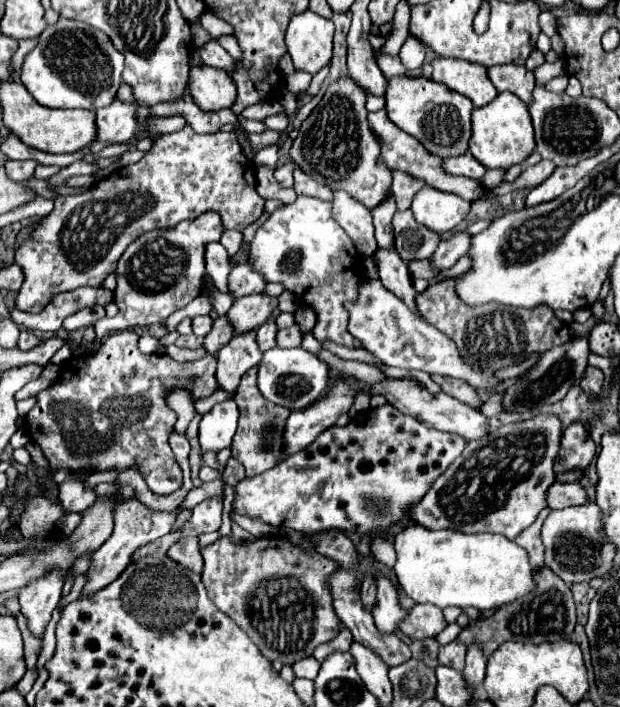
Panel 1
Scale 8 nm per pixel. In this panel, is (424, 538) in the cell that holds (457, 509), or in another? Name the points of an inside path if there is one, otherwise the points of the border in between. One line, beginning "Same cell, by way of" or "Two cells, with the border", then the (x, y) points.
Two cells, with the border (412, 522), (431, 530), (449, 529), (467, 534), (500, 534), (510, 539), (510, 541), (514, 541)

